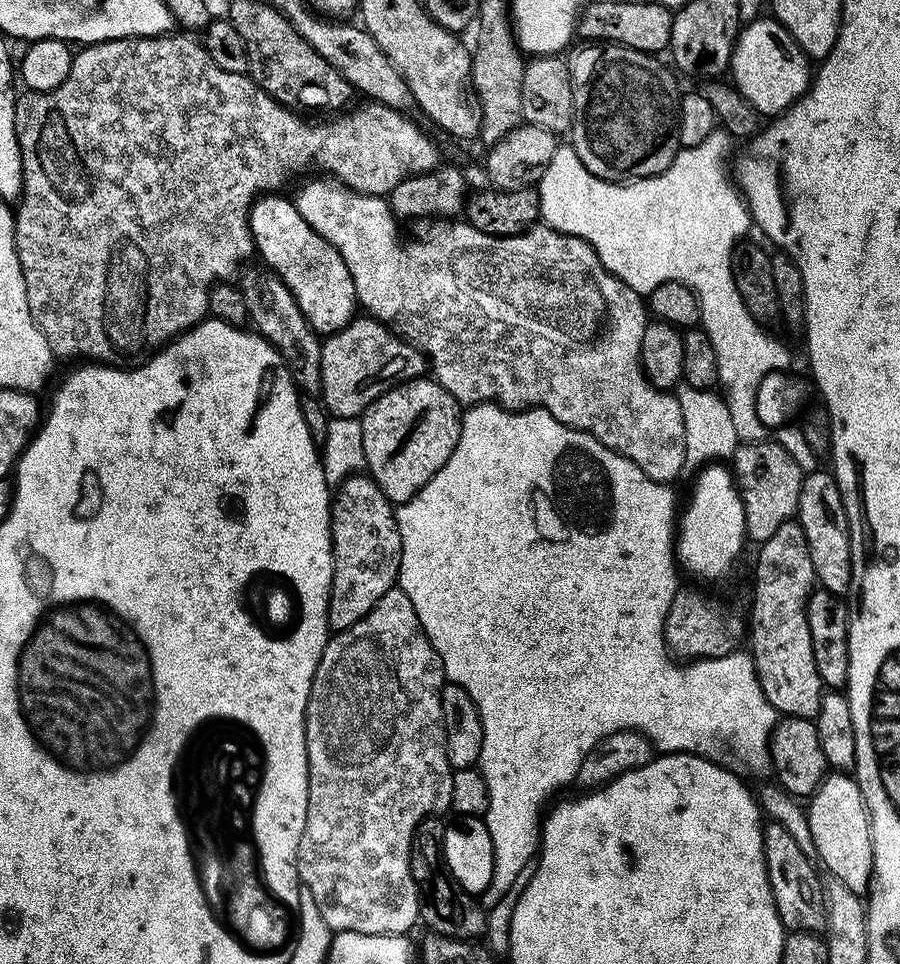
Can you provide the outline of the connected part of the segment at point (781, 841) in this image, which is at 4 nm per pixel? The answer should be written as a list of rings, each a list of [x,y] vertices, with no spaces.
[[[775,822],[764,824],[764,857],[778,918],[785,929],[788,932],[819,933],[824,927],[824,885],[822,876],[812,866],[813,857],[798,850],[798,842],[790,838],[786,826]]]

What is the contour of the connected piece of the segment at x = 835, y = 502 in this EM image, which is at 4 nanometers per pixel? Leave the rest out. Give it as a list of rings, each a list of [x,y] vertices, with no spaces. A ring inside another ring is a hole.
[[[809,471],[805,475],[796,511],[798,523],[810,546],[810,560],[814,562],[814,574],[819,587],[837,594],[847,593],[852,588],[852,543],[848,537],[846,510],[831,471]]]

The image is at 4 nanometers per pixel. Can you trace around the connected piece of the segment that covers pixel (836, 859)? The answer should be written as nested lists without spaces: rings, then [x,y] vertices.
[[[829,774],[825,776],[824,781],[818,786],[818,790],[812,793],[810,799],[806,804],[806,811],[808,813],[808,825],[810,826],[810,834],[814,838],[814,846],[816,847],[816,856],[822,863],[828,867],[826,870],[828,876],[836,876],[842,882],[846,882],[846,886],[850,886],[850,890],[864,894],[867,893],[868,887],[872,882],[872,823],[868,820],[868,807],[862,798],[862,790],[856,785],[855,779],[848,774]]]

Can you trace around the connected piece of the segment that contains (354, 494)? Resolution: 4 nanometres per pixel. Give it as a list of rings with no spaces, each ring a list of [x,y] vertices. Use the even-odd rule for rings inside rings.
[[[367,474],[345,477],[335,489],[332,501],[332,592],[328,603],[328,627],[333,633],[354,626],[385,596],[397,587],[402,558],[402,534],[398,530],[396,508]]]

